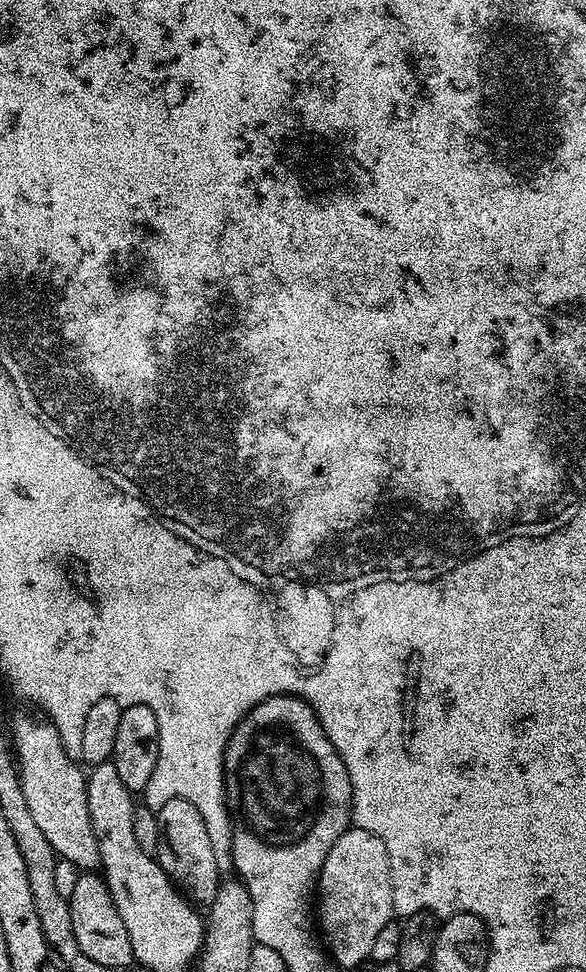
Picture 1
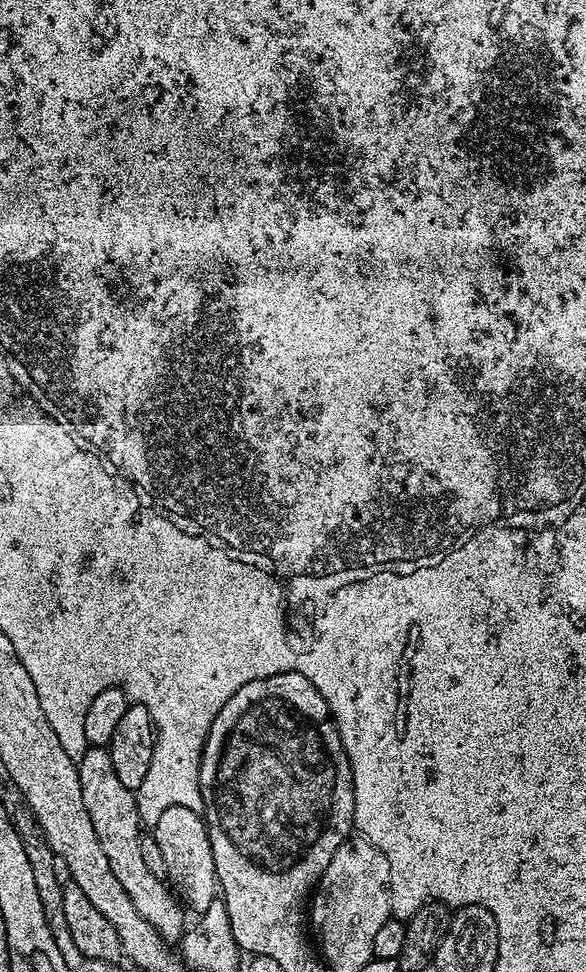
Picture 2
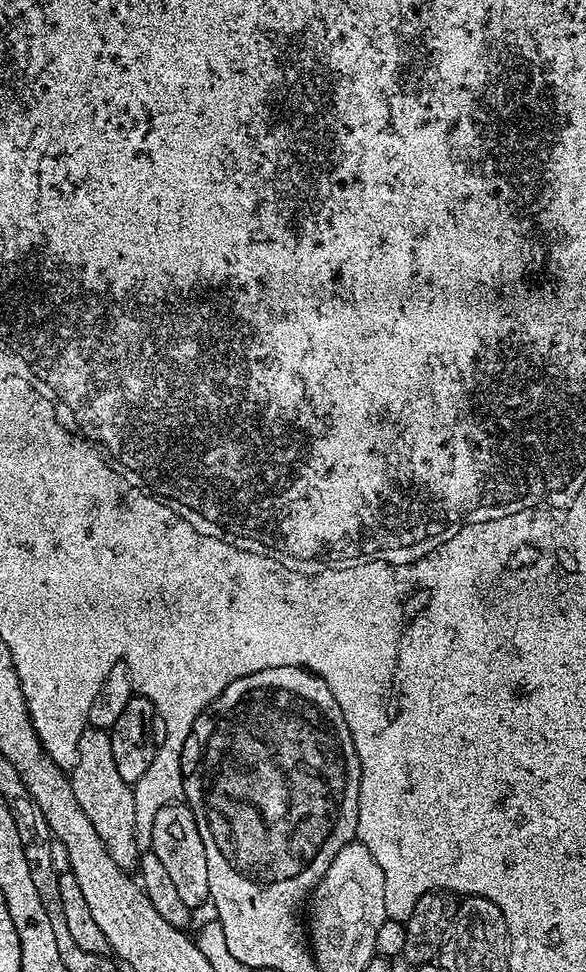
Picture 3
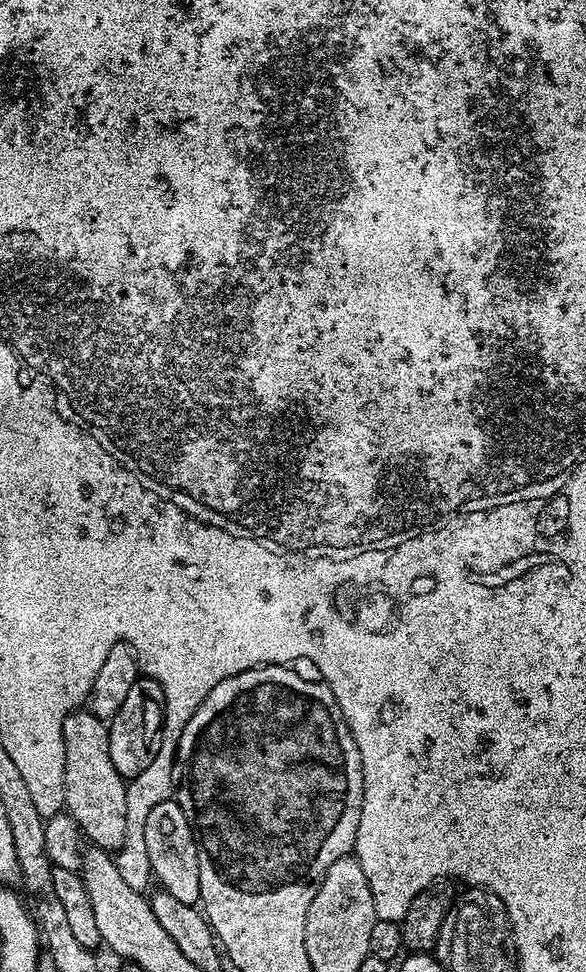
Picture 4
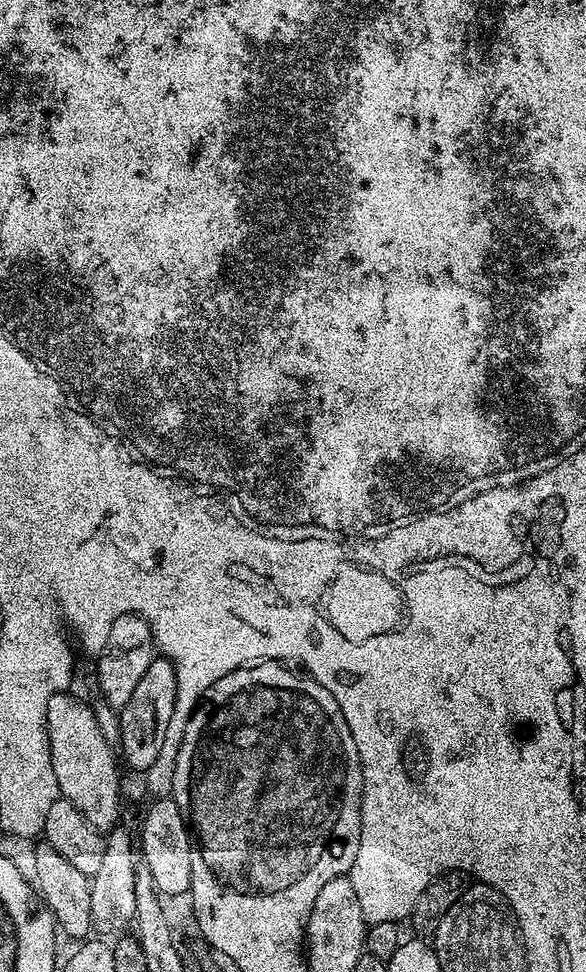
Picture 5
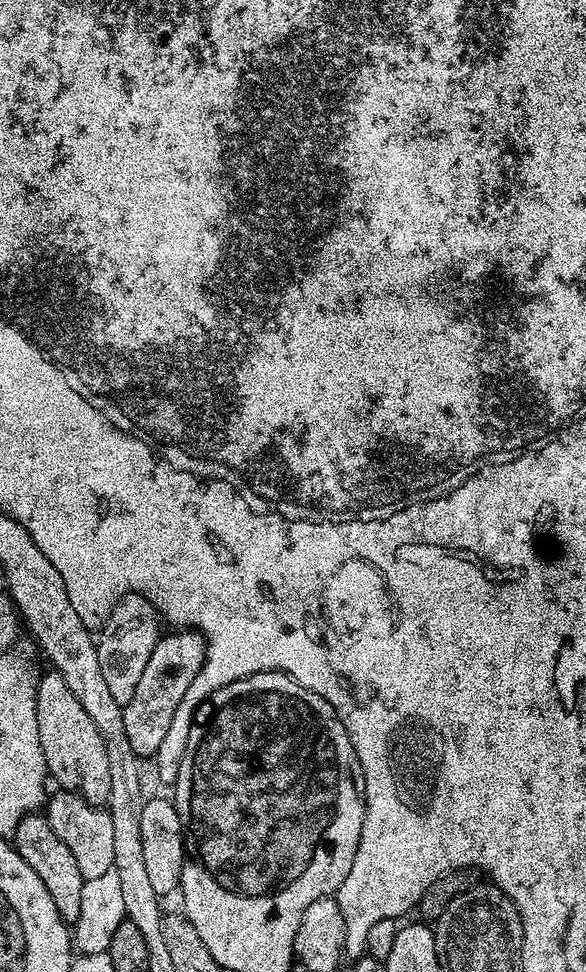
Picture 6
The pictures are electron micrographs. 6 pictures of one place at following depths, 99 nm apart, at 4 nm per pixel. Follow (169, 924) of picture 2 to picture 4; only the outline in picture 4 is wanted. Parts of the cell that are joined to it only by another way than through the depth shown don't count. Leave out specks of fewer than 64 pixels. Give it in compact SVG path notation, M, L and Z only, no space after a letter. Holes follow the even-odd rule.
M90 710L71 712L64 720L66 782L64 808L74 817L80 831L95 847L115 853L126 842L126 812L130 809L130 788L114 770L110 758L108 725Z

